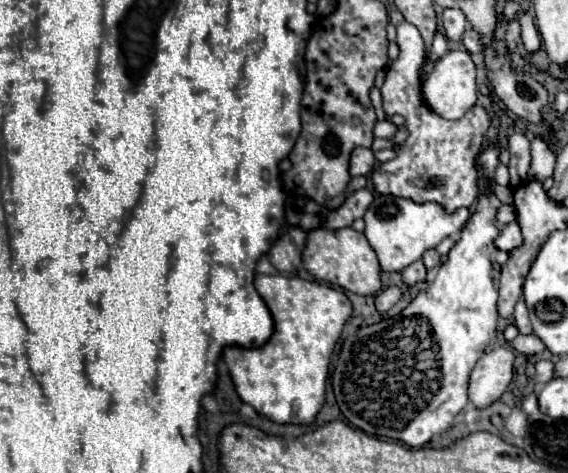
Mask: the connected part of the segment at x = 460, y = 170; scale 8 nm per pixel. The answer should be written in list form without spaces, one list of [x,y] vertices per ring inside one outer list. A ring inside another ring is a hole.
[[[401,22],[397,26],[397,44],[399,44],[399,58],[393,62],[391,70],[387,72],[387,78],[381,86],[381,94],[383,94],[383,110],[385,114],[399,114],[405,118],[405,128],[407,128],[407,140],[399,146],[395,158],[383,162],[379,168],[373,170],[371,174],[371,182],[373,182],[373,188],[375,192],[379,194],[391,194],[391,196],[399,196],[399,198],[407,198],[407,200],[413,200],[417,204],[427,204],[427,202],[435,202],[439,206],[443,206],[445,212],[455,212],[457,208],[463,208],[463,206],[471,206],[477,198],[479,198],[479,176],[477,176],[477,156],[481,152],[481,144],[483,144],[483,136],[485,136],[485,130],[489,128],[489,114],[483,106],[473,106],[463,118],[459,120],[445,120],[437,114],[433,114],[423,98],[421,98],[421,80],[419,80],[419,72],[421,72],[421,66],[423,66],[423,60],[425,60],[425,46],[423,46],[423,40],[417,32],[417,28],[409,22]],[[419,160],[443,160],[443,184],[439,182],[439,178],[433,178],[437,180],[437,184],[429,182],[427,178],[421,178],[419,176]]]

